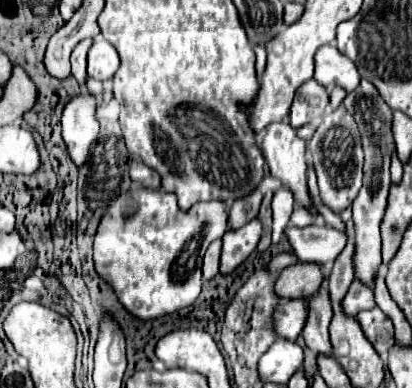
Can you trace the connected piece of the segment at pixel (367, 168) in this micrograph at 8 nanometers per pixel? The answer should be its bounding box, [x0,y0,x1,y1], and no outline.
[344,79,394,287]

